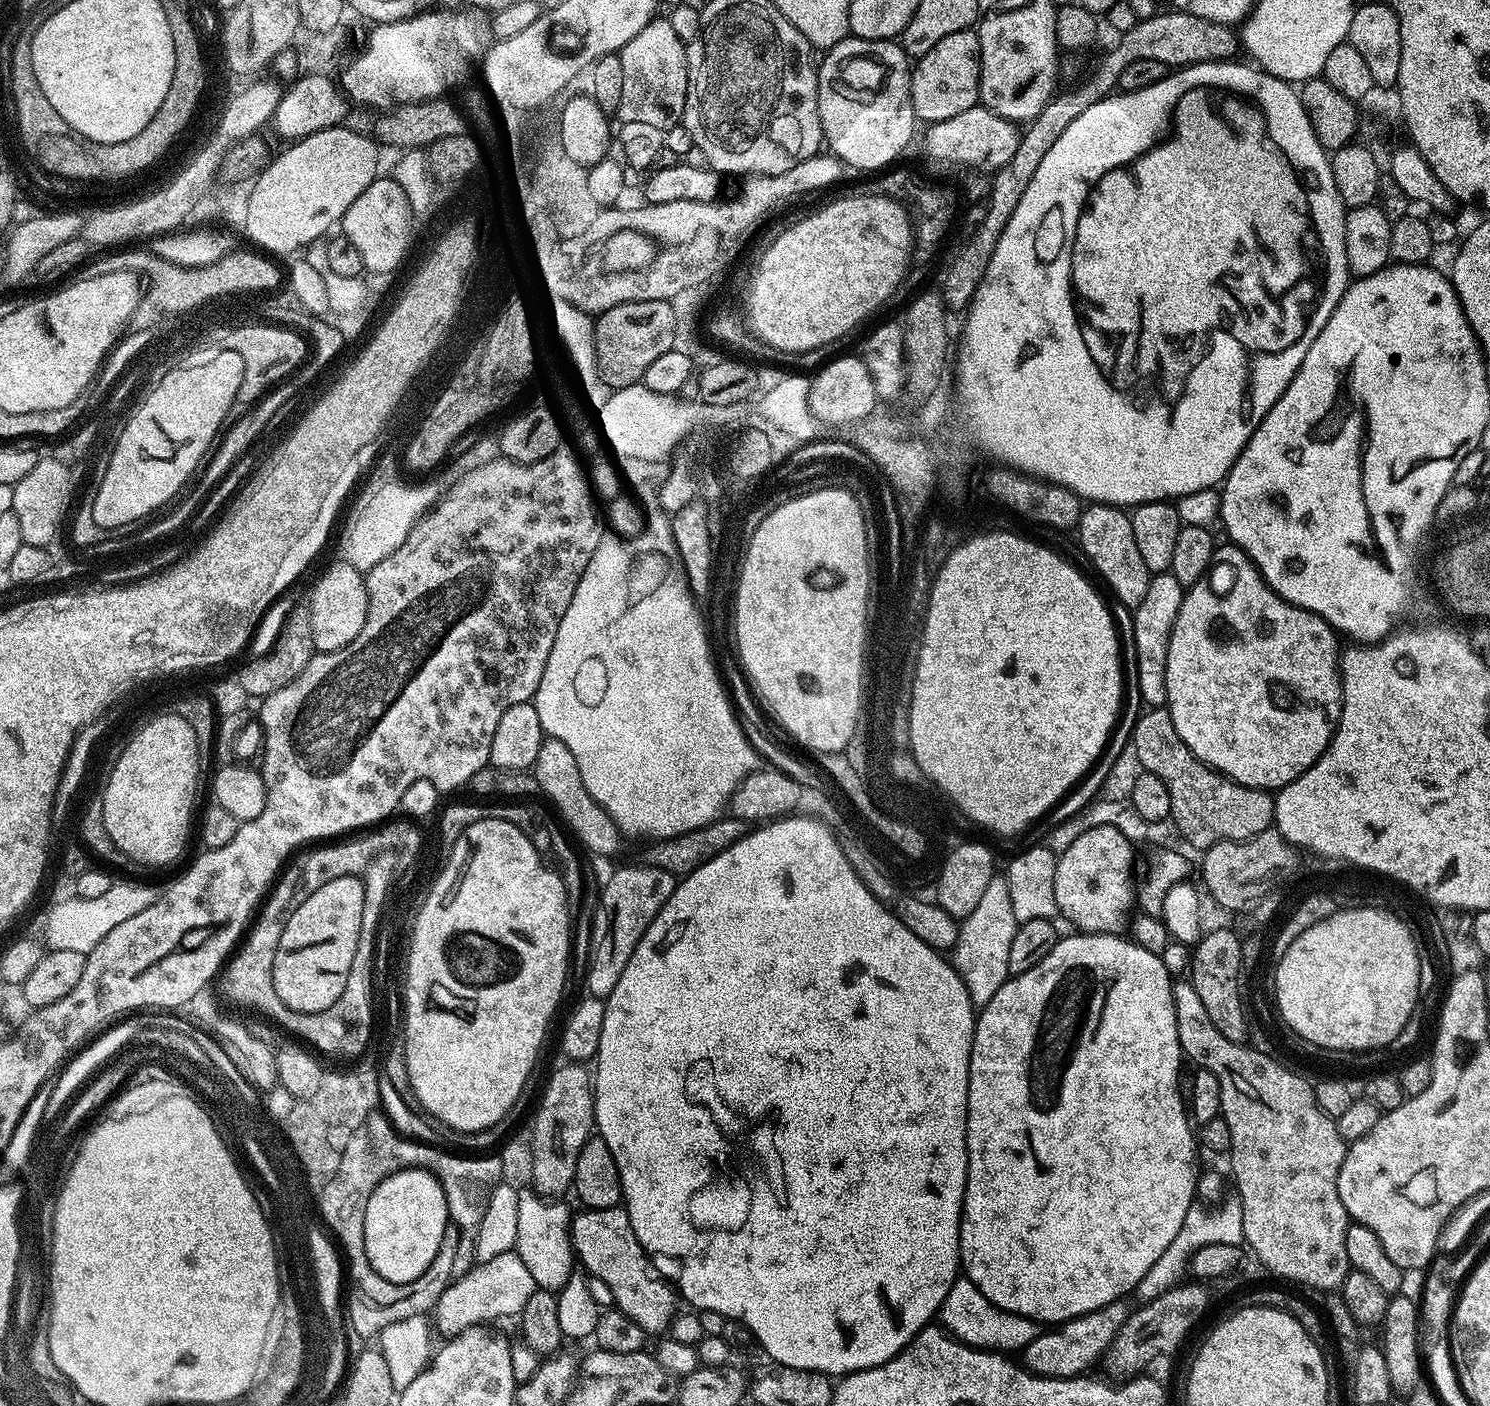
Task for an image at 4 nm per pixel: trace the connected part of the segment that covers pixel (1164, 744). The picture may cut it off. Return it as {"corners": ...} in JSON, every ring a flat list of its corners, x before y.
{"corners":[[1152,706,1141,711,1140,721,1132,731,1131,751,1136,751,1139,767,1150,774,1158,774,1162,782,1166,782,1166,790,1170,790,1171,823,1176,823,1178,831,1184,835,1188,844,1199,850,1206,850,1211,844,1220,840,1248,840,1254,834,1262,834,1273,827,1276,806,1273,797,1263,788,1251,788,1234,782,1230,777,1223,776,1209,764,1203,764,1199,758,1178,738,1178,730,1174,730,1174,722,1170,718,1167,707]]}

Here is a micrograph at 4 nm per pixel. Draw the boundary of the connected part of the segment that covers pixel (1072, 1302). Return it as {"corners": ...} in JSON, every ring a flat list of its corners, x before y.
{"corners":[[1072,934,1057,939,1054,950,1038,962,1038,966,1030,966,1017,976,1009,976,1001,989,994,994,990,1002,984,1008,979,1009,976,1017,976,1029,974,1030,974,1042,970,1054,970,1078,968,1079,968,1177,966,1178,966,1190,964,1191,964,1205,960,1215,960,1266,963,1275,994,1306,1006,1310,1010,1314,1022,1314,1026,1318,1035,1320,1044,1326,1059,1326,1066,1320,1076,1320,1079,1316,1090,1314,1094,1310,1104,1308,1107,1304,1115,1304,1125,1299,1124,1295,1135,1293,1138,1282,1146,1278,1146,1270,1162,1258,1166,1246,1174,1242,1178,1230,1182,1230,1182,1222,1186,1222,1186,1214,1192,1209,1197,1199,1196,1182,1198,1179,1198,1167,1196,1168,1196,1152,1198,1153,1198,1140,1194,1135,1193,1125,1190,1123,1190,1112,1186,1107,1186,1100,1180,1097,1180,1039,1178,1038,1178,1026,1176,1025,1176,1011,1174,1010,1175,998,1172,996,1173,977,1168,975,1163,959,1156,956,1148,948,1135,944,1132,940,1123,940,1120,934]]}

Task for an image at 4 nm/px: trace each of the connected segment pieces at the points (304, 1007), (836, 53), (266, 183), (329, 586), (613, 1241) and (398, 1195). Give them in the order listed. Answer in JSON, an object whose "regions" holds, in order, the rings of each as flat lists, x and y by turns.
{"regions":[[[343,876,318,886,314,894,302,903,290,916,281,941,274,954,273,982,277,994,285,1006,292,1011,321,1012,338,1000,345,989,354,950,358,950,358,930,362,930,362,902,364,901,364,882,360,876]],[[855,38,839,40,833,48,827,49,823,56,816,73,816,89,820,125,827,147,832,147,829,148,831,153,840,157,849,169,861,168,864,172,873,171,872,173,887,169,891,160,896,160,903,154,904,147,912,140,912,131,918,127,916,111,912,105,910,58,899,43,892,40]],[[348,126,324,128,291,143,288,148,284,154,278,155,272,162,270,160,255,177,257,180,248,196,244,214,247,236,260,246,259,249,273,255,294,252,318,239,335,223,337,225,358,194,379,175,379,145,370,136,350,130]],[[337,560,331,564,311,598,308,598,311,614,311,636,319,653,333,652,348,645,358,636,368,609,363,573,356,571,349,563]],[[624,1207,589,1208,580,1210,572,1218,572,1247,575,1255,584,1263,583,1271,588,1276,597,1276,610,1286,614,1305,626,1318,634,1318,645,1334,667,1333,678,1315,676,1300,678,1292,664,1281,664,1276,655,1268,653,1257,645,1252,630,1226,630,1218]],[[407,1168,388,1176,366,1205,366,1257,390,1283,410,1283,428,1269,450,1223,442,1186,424,1168]]]}

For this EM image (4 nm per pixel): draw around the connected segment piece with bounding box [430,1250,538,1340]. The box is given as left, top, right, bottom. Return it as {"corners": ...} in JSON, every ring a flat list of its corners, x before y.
{"corners":[[514,1250,506,1254,498,1254,498,1257,490,1258,487,1262,477,1262,471,1270,462,1274,462,1278,453,1280,451,1284,446,1286,446,1290,442,1290,442,1298,438,1298,438,1302,430,1313,435,1335,444,1340,455,1340,458,1334,462,1334,468,1328,484,1326,489,1322,496,1322,492,1320,498,1318,517,1317,525,1308,526,1302,530,1300,530,1295,537,1290,530,1270,523,1265,522,1260,518,1258]]}

